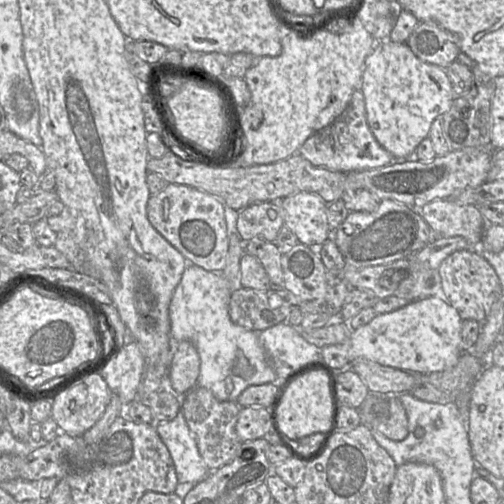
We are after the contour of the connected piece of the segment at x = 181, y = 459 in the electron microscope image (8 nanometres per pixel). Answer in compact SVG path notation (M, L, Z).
M181 410L172 421L155 422L155 427L170 452L179 483L197 484L210 474Z

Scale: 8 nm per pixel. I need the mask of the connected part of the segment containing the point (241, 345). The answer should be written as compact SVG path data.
M195 264L188 266L176 287L169 306L171 337L176 342L190 341L200 357L200 372L197 385L210 390L220 401L236 402L240 394L249 386L277 383L270 360L262 347L258 333L236 325L229 315L231 299L229 283L222 271L207 271Z

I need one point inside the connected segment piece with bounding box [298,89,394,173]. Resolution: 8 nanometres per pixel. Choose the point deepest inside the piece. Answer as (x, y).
(347, 145)

